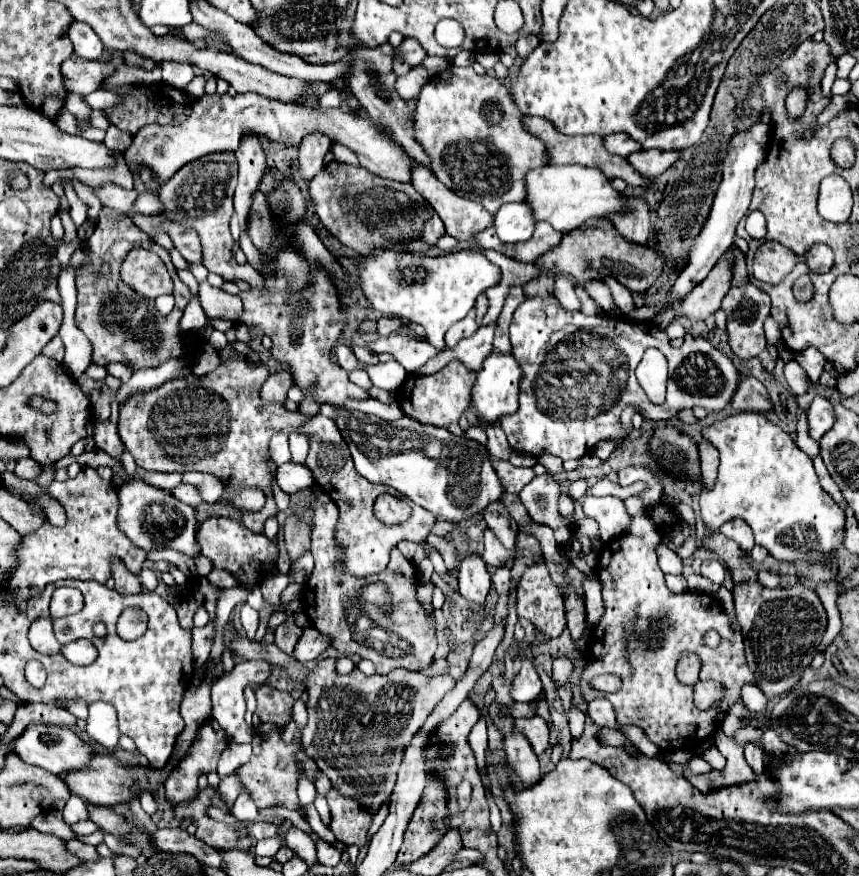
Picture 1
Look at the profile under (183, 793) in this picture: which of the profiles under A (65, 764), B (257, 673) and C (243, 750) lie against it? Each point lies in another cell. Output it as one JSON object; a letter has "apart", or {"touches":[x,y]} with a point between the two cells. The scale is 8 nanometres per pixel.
{"A":"apart","B":{"touches":[222,728]},"C":{"touches":[220,756]}}

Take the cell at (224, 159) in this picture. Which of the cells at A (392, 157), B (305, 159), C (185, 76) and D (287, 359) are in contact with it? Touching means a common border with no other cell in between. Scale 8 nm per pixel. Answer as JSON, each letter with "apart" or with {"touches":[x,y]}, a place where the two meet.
{"A":{"touches":[194,160]},"B":"apart","C":"apart","D":{"touches":[263,288]}}

